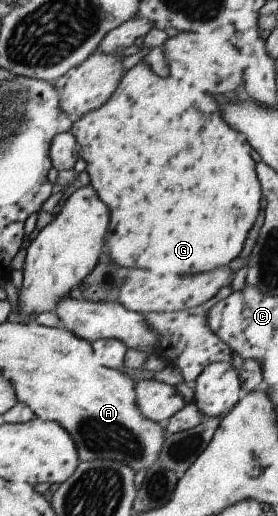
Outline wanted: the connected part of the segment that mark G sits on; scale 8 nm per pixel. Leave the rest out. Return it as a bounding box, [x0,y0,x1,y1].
[70,59,261,275]

